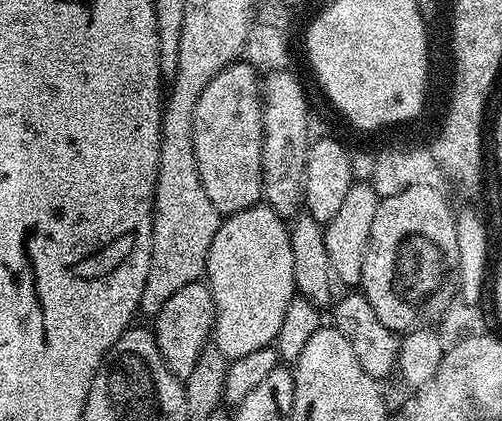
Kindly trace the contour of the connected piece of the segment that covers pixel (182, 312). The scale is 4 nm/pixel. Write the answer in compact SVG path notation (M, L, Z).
M198 280L172 294L161 306L160 313L154 317L152 330L158 348L168 369L177 379L185 381L188 373L192 373L196 361L200 361L200 353L207 347L213 332L214 313L214 298L210 286Z

